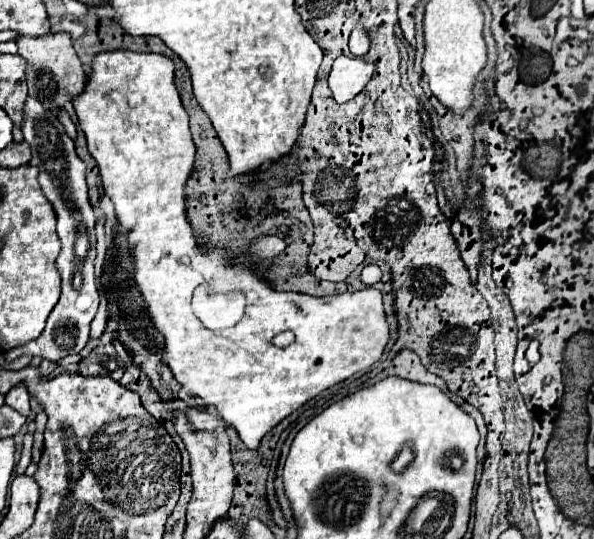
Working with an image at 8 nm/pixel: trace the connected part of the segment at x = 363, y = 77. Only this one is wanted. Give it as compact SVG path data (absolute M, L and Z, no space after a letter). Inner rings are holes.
M339 56L327 78L333 98L339 104L355 98L355 94L359 94L363 90L363 86L369 82L373 72L375 72L375 64L363 62L359 58Z

